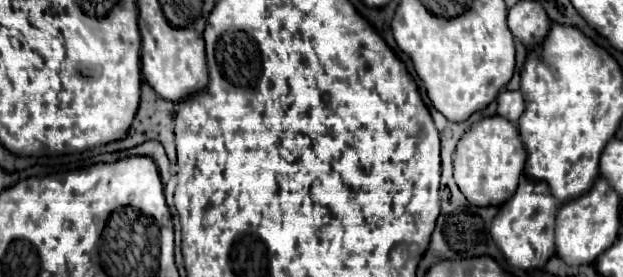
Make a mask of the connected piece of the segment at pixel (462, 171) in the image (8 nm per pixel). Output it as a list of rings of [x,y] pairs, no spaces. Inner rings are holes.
[[[503,116],[481,118],[461,136],[455,152],[455,182],[471,204],[477,206],[501,206],[517,190],[519,176],[525,166],[525,146],[517,128]]]

